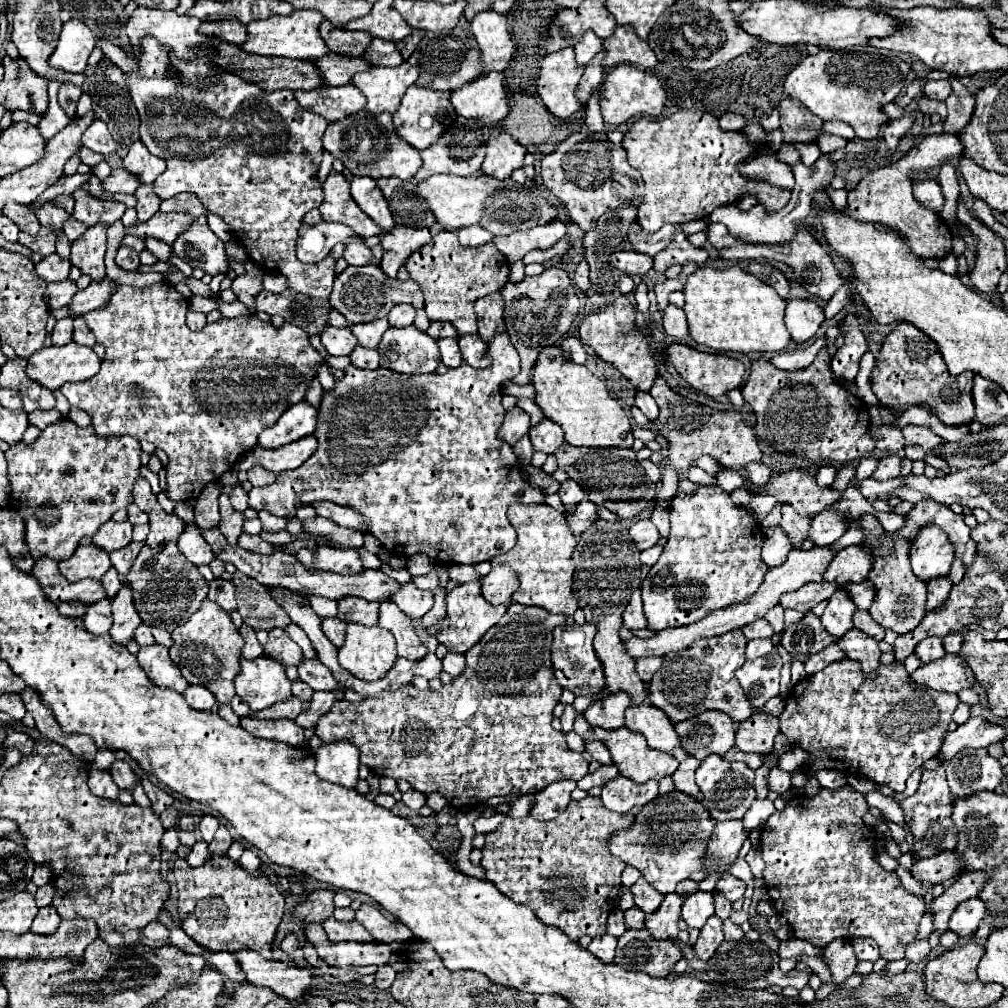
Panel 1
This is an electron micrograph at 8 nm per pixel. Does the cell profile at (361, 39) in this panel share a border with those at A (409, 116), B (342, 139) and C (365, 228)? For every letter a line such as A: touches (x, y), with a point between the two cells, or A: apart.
A: apart
B: apart
C: apart

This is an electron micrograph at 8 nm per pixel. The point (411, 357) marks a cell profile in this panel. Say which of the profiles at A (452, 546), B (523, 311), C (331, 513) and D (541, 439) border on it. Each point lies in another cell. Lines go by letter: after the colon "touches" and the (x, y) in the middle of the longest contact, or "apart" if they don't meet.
A: touches (406, 374)
B: apart
C: apart
D: apart

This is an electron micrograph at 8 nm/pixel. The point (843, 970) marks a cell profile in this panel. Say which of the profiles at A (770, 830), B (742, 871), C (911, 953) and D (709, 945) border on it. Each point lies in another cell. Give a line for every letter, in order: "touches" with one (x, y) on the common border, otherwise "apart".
A: touches (835, 939)
B: apart
C: apart
D: apart

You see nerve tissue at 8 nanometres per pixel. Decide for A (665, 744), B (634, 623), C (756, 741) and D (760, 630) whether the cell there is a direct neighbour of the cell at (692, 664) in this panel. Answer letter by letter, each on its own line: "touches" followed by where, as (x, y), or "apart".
A: touches (662, 710)
B: apart
C: touches (748, 718)
D: touches (744, 634)

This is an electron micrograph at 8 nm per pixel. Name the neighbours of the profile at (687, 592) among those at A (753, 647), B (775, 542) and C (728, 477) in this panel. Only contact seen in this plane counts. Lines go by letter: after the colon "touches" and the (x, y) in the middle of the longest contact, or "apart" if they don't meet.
A: apart
B: touches (761, 549)
C: touches (722, 489)

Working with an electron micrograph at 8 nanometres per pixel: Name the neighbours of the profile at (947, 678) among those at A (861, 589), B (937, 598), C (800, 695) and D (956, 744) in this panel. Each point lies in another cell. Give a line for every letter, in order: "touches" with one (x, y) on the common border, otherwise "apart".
A: apart
B: apart
C: touches (930, 687)
D: apart

